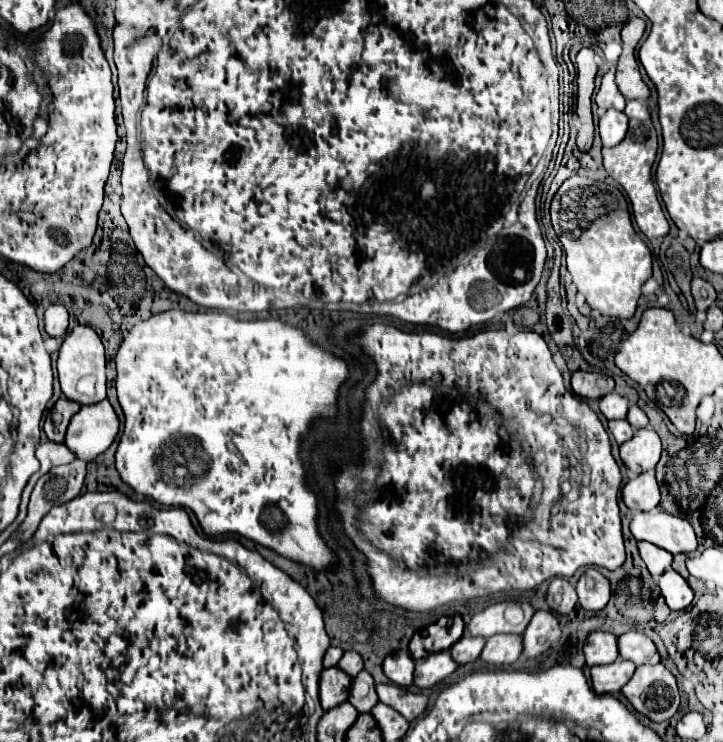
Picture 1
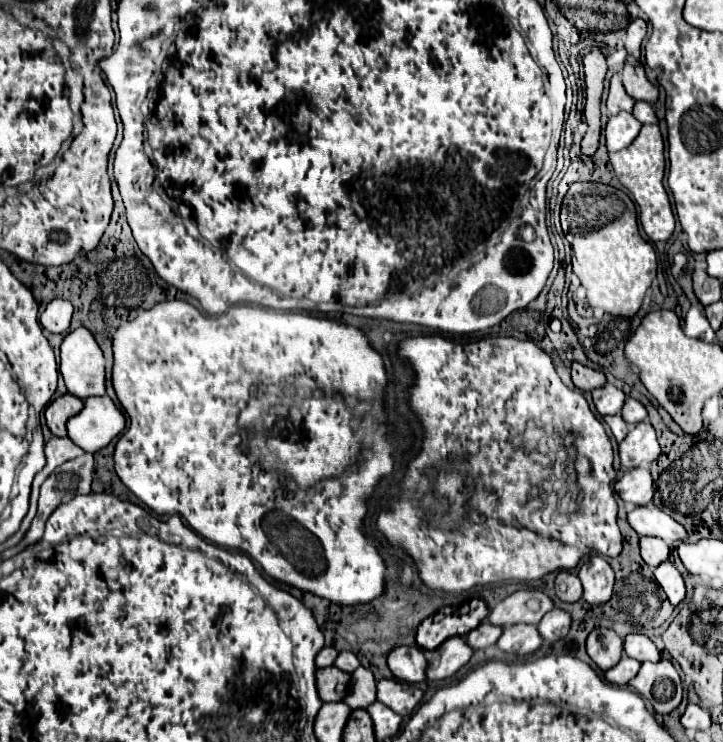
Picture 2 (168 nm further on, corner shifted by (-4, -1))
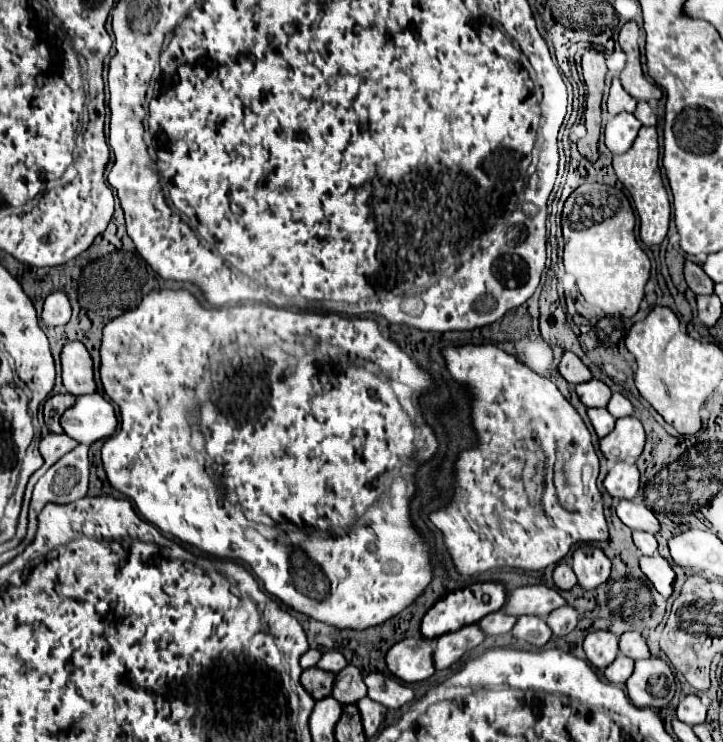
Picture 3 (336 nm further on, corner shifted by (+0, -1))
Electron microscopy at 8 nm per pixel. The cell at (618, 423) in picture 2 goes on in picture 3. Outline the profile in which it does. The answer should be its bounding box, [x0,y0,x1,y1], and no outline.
[587,408,615,438]

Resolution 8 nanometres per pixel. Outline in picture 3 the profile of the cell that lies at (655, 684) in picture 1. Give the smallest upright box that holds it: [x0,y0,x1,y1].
[627,660,675,708]

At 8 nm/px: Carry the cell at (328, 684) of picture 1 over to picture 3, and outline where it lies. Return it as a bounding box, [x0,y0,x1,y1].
[301,668,335,700]

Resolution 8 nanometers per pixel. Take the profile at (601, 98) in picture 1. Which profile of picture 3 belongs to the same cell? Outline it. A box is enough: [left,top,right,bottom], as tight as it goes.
[607,78,637,116]

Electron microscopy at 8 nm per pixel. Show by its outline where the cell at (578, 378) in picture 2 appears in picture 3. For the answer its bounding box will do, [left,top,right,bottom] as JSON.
[559,352,591,384]

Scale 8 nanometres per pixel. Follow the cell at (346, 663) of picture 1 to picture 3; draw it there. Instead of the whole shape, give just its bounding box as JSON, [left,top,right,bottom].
[317,652,347,674]

